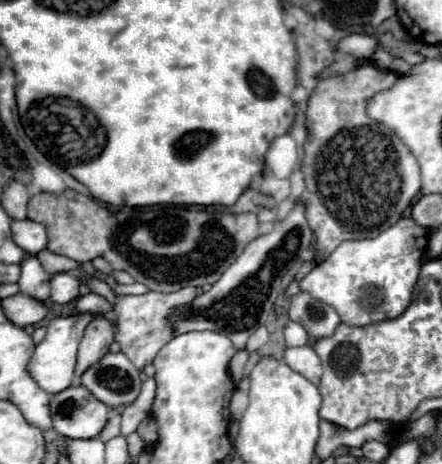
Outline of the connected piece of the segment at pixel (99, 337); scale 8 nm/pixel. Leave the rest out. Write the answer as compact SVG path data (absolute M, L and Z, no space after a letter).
M99 317L93 323L89 323L83 341L79 345L75 379L73 379L75 385L79 385L79 375L83 375L87 367L93 367L99 359L103 359L103 355L109 353L111 343L113 343L113 329L105 317Z

